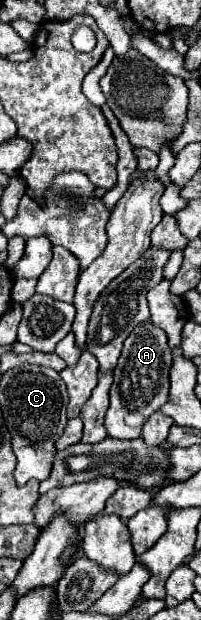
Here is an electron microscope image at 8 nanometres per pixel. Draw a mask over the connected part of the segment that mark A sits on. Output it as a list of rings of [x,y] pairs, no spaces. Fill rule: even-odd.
[[[146,320],[138,324],[124,340],[122,354],[114,368],[114,382],[110,388],[110,408],[106,412],[106,432],[112,438],[138,438],[146,420],[168,402],[168,376],[172,368],[172,352],[168,348],[166,332]]]

